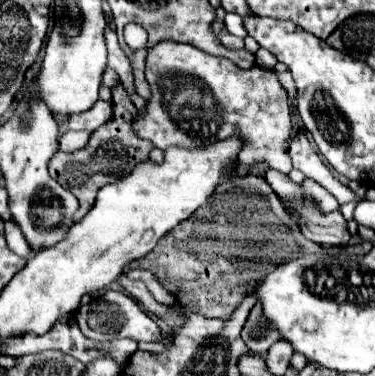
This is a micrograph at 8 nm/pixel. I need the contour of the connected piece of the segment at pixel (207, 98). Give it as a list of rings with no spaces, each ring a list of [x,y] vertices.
[[[165,40],[151,48],[145,76],[153,96],[145,112],[137,114],[133,128],[137,136],[151,140],[155,148],[205,148],[227,140],[239,130],[243,150],[239,150],[237,164],[265,162],[283,174],[291,172],[291,110],[287,92],[273,70],[257,66],[241,70],[225,58],[209,56],[189,44]]]

